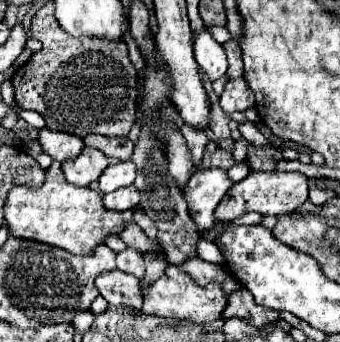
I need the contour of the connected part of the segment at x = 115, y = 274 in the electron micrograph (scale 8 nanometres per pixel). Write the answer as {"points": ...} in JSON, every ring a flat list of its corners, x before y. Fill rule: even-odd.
{"points":[[109,270,99,274,95,280,101,296,113,306,129,306,133,310,141,310,143,298,139,290,139,278,121,270]]}

